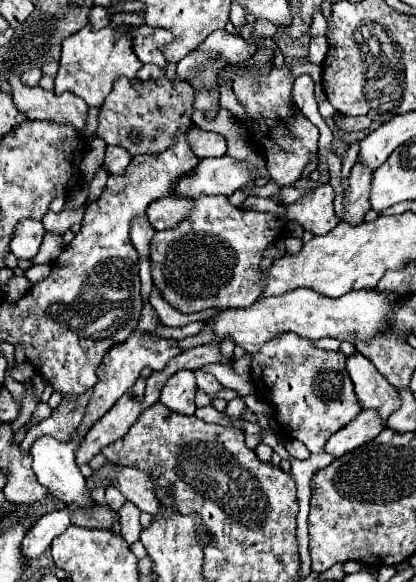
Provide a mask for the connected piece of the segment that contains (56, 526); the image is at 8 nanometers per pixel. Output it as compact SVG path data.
M67 505L59 511L51 511L37 519L37 523L29 529L27 537L23 539L23 555L27 559L33 559L41 555L53 541L53 537L67 531L71 525L71 513L77 509L77 505Z

